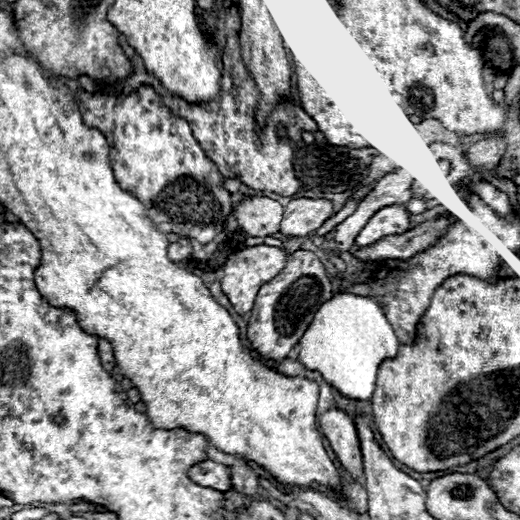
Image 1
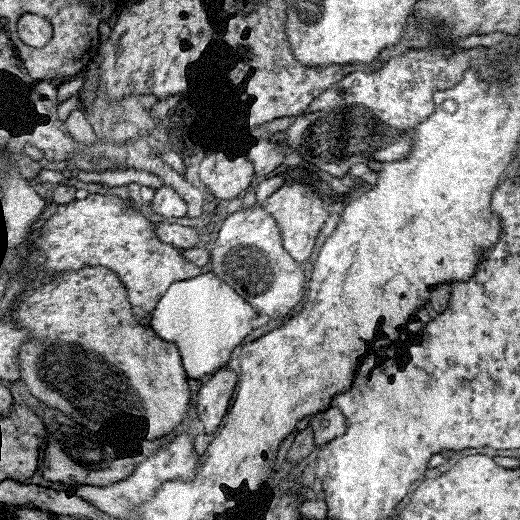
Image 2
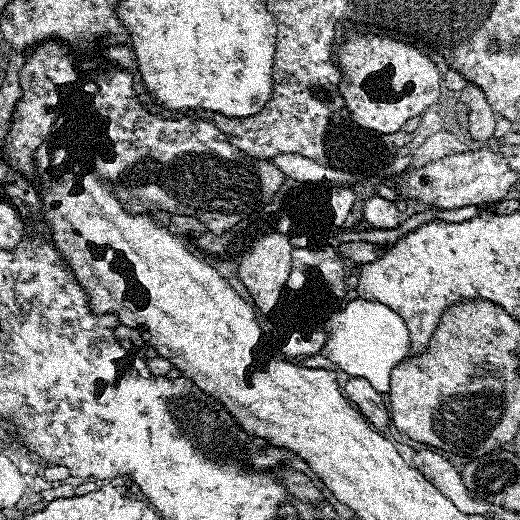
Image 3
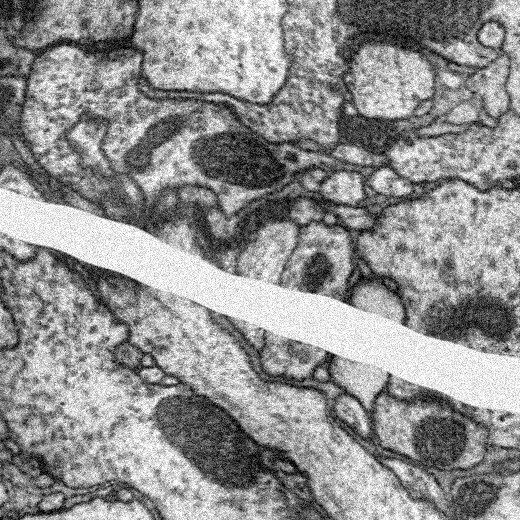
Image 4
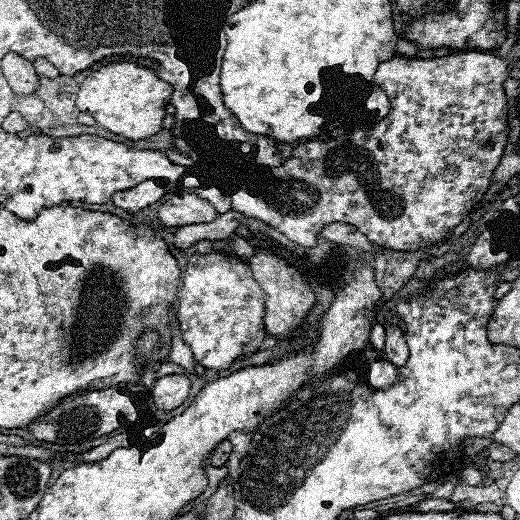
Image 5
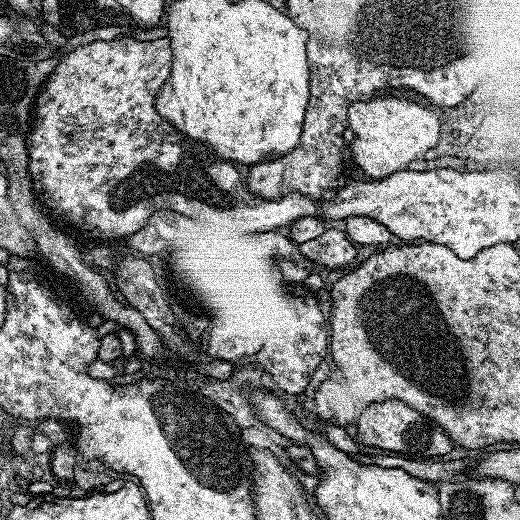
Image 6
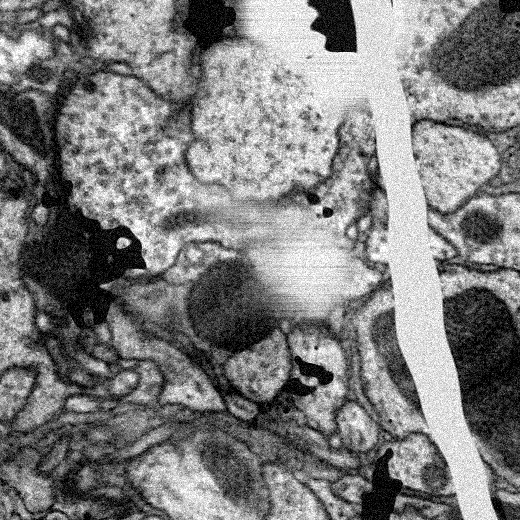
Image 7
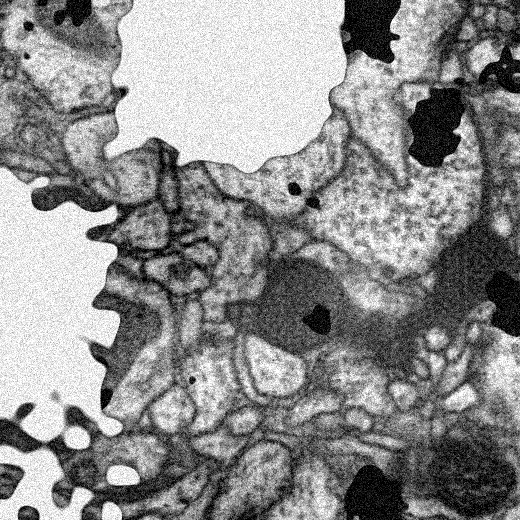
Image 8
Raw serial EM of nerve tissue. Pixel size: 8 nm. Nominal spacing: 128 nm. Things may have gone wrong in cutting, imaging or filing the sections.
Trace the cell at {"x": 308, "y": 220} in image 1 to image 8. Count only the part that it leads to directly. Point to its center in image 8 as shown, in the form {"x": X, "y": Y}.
{"x": 179, "y": 277}

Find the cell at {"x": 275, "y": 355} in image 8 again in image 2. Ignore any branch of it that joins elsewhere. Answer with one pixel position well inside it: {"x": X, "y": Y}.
{"x": 300, "y": 212}

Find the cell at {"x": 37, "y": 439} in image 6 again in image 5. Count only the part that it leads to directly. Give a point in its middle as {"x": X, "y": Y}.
{"x": 469, "y": 477}

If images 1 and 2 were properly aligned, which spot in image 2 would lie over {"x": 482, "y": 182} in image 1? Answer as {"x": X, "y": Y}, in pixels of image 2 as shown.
{"x": 96, "y": 183}

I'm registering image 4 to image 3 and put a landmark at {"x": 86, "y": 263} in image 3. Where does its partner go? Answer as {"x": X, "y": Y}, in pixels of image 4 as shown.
{"x": 95, "y": 278}

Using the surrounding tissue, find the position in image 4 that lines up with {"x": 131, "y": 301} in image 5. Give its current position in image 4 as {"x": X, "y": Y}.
{"x": 398, "y": 277}

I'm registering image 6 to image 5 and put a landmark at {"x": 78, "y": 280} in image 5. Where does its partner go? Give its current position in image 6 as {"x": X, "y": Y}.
{"x": 428, "y": 301}

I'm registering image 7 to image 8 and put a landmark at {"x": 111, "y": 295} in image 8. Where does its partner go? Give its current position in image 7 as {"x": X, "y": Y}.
{"x": 452, "y": 300}

